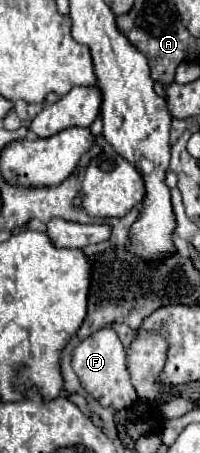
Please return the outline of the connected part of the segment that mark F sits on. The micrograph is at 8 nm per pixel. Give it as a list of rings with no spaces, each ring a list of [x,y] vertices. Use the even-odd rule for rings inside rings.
[[[101,328],[93,332],[89,338],[85,338],[75,350],[71,358],[73,370],[77,378],[81,380],[81,386],[85,388],[87,394],[91,394],[101,406],[113,408],[113,410],[125,410],[131,408],[137,402],[135,390],[129,382],[129,372],[127,372],[127,360],[125,360],[125,348],[117,334],[109,328]]]

